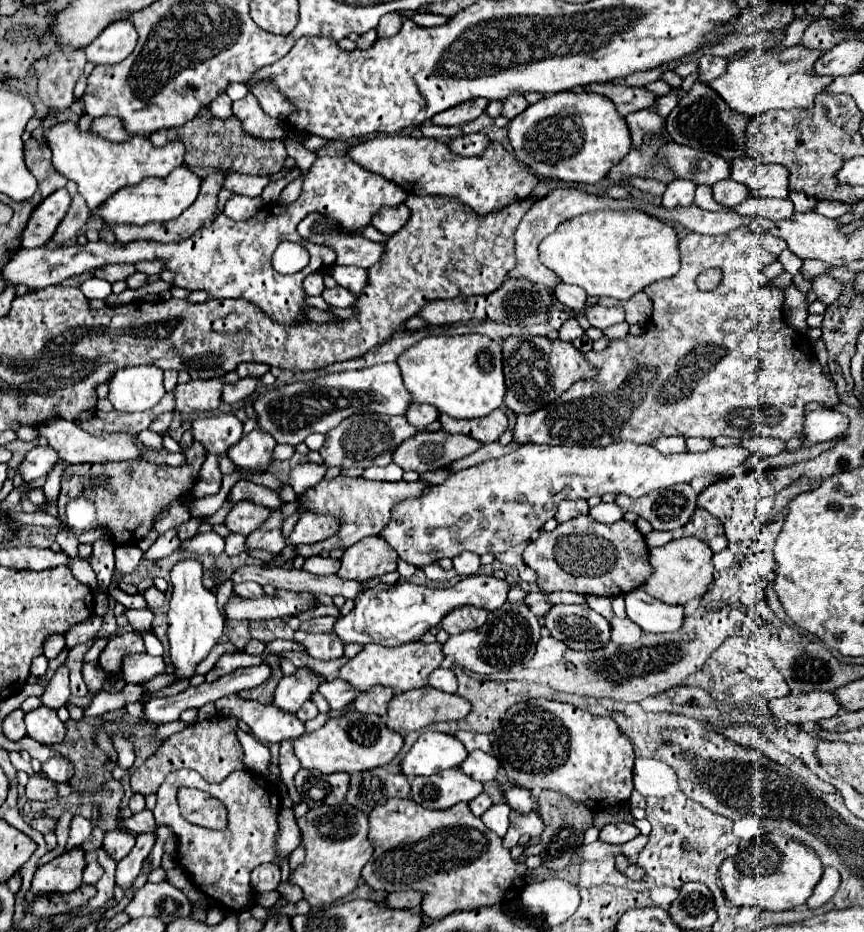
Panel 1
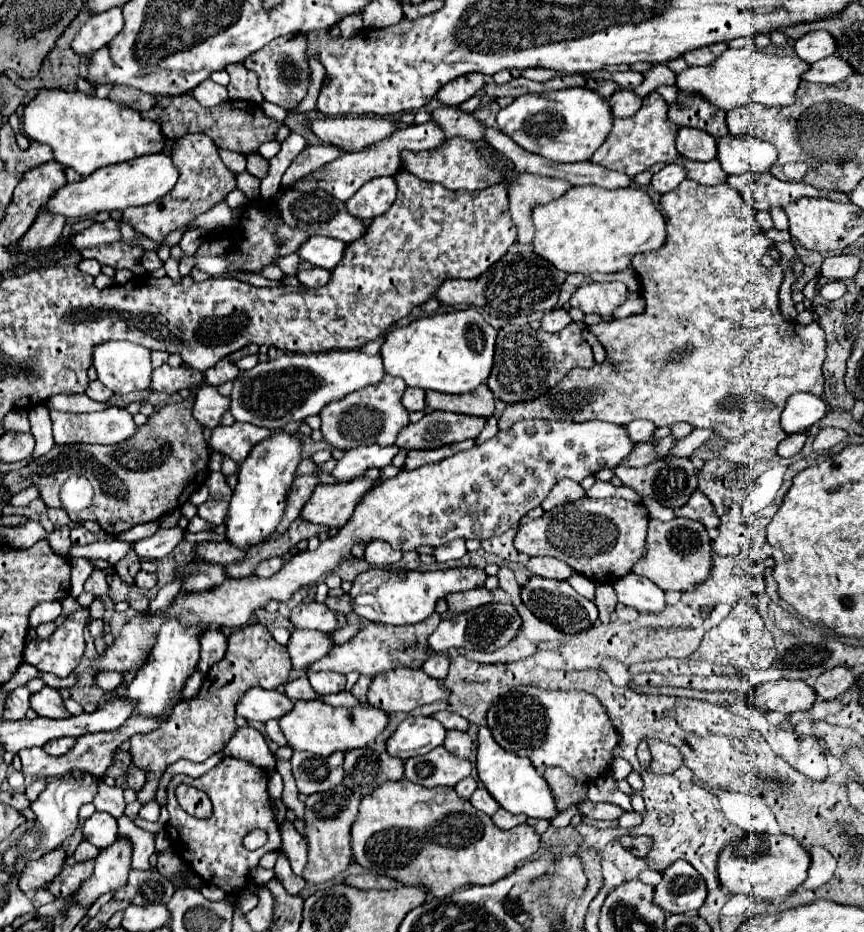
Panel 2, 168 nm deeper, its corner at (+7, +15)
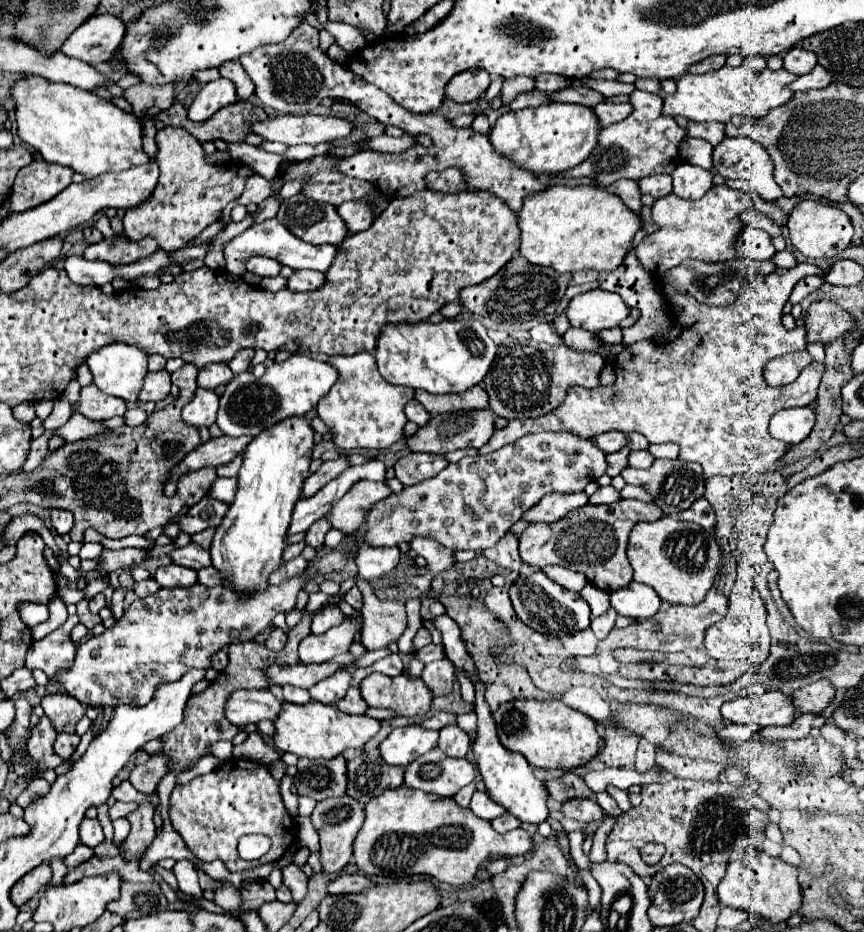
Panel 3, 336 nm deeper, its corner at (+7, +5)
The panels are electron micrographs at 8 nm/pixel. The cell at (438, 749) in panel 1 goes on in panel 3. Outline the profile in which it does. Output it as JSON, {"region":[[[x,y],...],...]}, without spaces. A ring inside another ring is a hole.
{"region":[[[413,724],[405,728],[395,728],[379,744],[379,752],[387,764],[407,766],[415,758],[433,750],[437,746],[437,740],[439,740],[437,730],[427,730],[419,724]]]}

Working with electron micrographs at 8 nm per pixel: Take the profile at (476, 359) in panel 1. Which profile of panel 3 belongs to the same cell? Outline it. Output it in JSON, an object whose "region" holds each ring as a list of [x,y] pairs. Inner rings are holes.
{"region":[[[465,318],[443,320],[437,324],[403,322],[397,326],[383,326],[375,348],[375,358],[383,380],[389,384],[401,384],[415,390],[421,388],[431,394],[459,394],[485,378],[495,352],[497,346],[487,336],[485,326],[475,318]]]}

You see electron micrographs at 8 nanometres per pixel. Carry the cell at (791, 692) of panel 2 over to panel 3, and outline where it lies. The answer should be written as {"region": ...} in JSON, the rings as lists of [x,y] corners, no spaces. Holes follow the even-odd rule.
{"region":[[[765,692],[761,696],[739,696],[721,706],[721,714],[731,724],[787,726],[795,720],[797,710],[783,692]]]}

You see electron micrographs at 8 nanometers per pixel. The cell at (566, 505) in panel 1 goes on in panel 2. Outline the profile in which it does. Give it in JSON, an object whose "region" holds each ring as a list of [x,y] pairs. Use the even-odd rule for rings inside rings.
{"region":[[[565,478],[565,480],[559,480],[559,482],[553,486],[553,490],[551,490],[551,492],[547,494],[547,498],[543,500],[541,508],[543,508],[543,510],[551,510],[551,508],[555,508],[555,506],[559,506],[559,504],[575,502],[575,500],[579,500],[579,498],[583,498],[583,496],[585,496],[585,490],[581,488],[581,484]]]}

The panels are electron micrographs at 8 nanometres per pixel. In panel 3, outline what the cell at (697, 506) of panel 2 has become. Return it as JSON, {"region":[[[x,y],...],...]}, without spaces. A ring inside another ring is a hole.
{"region":[[[699,498],[697,502],[693,502],[691,508],[679,512],[679,518],[687,520],[687,522],[695,522],[695,524],[703,526],[705,530],[715,526],[715,512],[713,512],[711,504],[705,498]]]}

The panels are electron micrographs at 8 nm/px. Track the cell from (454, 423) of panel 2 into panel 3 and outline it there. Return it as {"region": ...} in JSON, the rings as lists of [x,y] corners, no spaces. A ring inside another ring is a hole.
{"region":[[[461,410],[461,412],[445,412],[437,414],[429,420],[427,426],[419,428],[411,438],[407,438],[407,446],[411,452],[429,452],[429,454],[445,454],[459,448],[481,448],[491,434],[495,432],[493,412],[485,410]]]}

